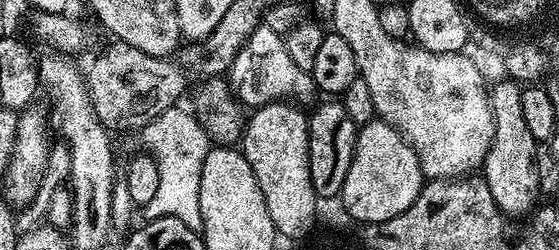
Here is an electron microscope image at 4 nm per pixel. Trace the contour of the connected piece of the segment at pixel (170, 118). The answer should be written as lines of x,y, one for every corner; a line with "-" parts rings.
174,106
163,110
149,125
141,129
139,137
145,143
144,151
152,156
159,168
159,190
151,202
143,206
144,215
150,220
160,216
174,216
191,230
200,233
201,211
199,210
199,174
203,174
203,158
211,147
209,136
192,111

